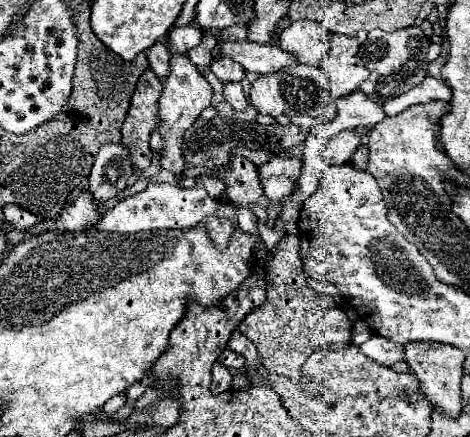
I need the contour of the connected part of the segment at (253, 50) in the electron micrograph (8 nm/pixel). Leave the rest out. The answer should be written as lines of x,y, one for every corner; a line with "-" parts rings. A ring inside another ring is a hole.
222,42
212,50
212,56
218,56
224,52
224,56
232,58
234,62
242,64
246,72
256,74
272,74
276,70
282,70
284,66
296,66
296,56
288,54
280,46
274,44
254,44
254,42

